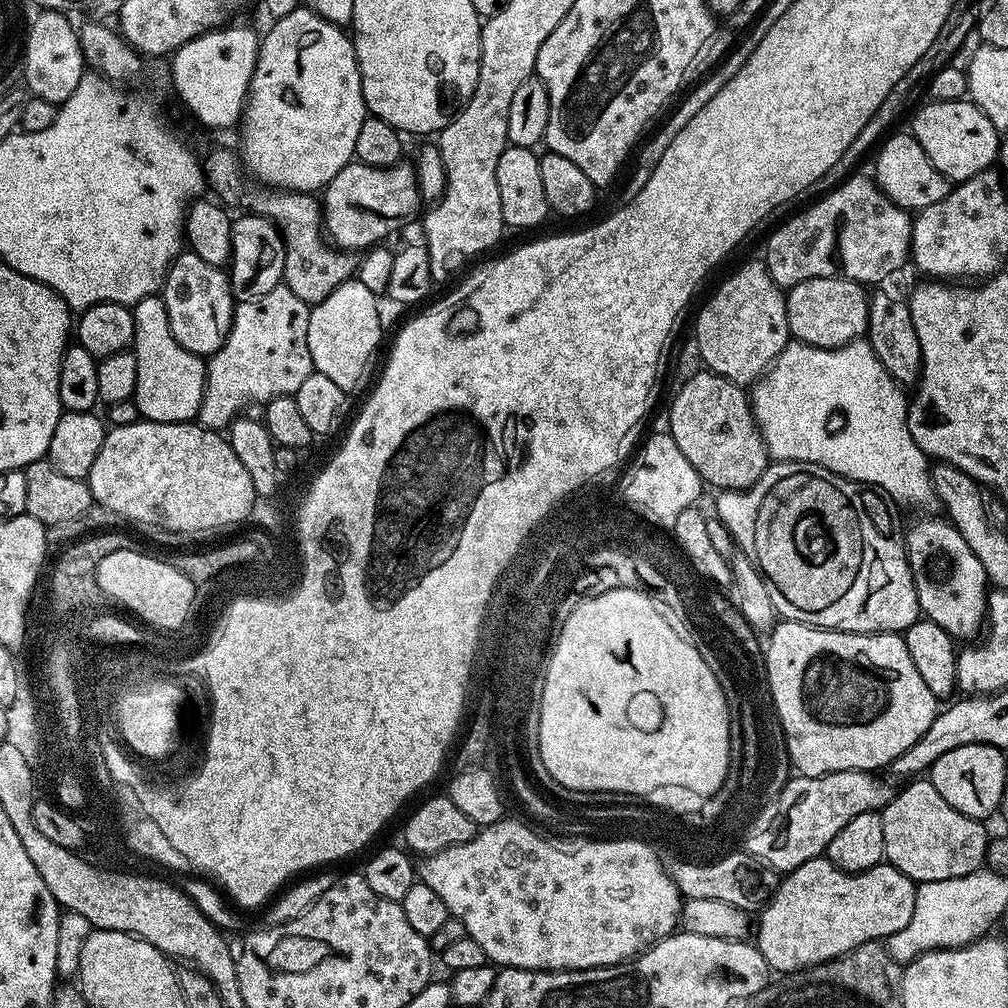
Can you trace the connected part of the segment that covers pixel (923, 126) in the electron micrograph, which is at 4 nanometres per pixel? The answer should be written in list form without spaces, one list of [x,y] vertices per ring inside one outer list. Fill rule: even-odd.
[[[929,99],[912,116],[911,135],[926,150],[930,162],[950,182],[961,182],[974,178],[979,172],[991,169],[1000,155],[1000,132],[982,114],[982,110],[971,99]]]

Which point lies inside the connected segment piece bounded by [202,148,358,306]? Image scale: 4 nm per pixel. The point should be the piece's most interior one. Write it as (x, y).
(313, 268)

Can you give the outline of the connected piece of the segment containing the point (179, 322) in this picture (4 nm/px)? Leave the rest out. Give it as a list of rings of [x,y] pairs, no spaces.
[[[190,250],[181,251],[164,276],[162,295],[166,318],[170,318],[170,330],[178,346],[190,350],[190,354],[207,358],[226,342],[232,325],[234,301],[224,268],[210,266],[210,262],[203,261]]]

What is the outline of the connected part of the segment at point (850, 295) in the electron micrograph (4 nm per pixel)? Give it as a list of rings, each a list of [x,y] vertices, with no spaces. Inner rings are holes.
[[[842,276],[810,278],[787,289],[786,318],[793,341],[815,348],[841,348],[868,331],[868,297],[865,285]]]

